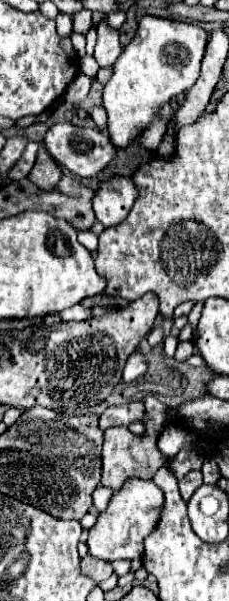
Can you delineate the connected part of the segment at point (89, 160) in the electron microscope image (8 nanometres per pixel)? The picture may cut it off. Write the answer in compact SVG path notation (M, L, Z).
M54 124L46 138L44 144L48 148L48 152L54 156L54 160L64 166L66 170L70 170L72 174L80 176L80 178L94 178L98 176L108 164L110 160L116 156L114 146L110 144L106 132L102 130L92 130L92 128L82 128L82 126L74 126L74 124Z

